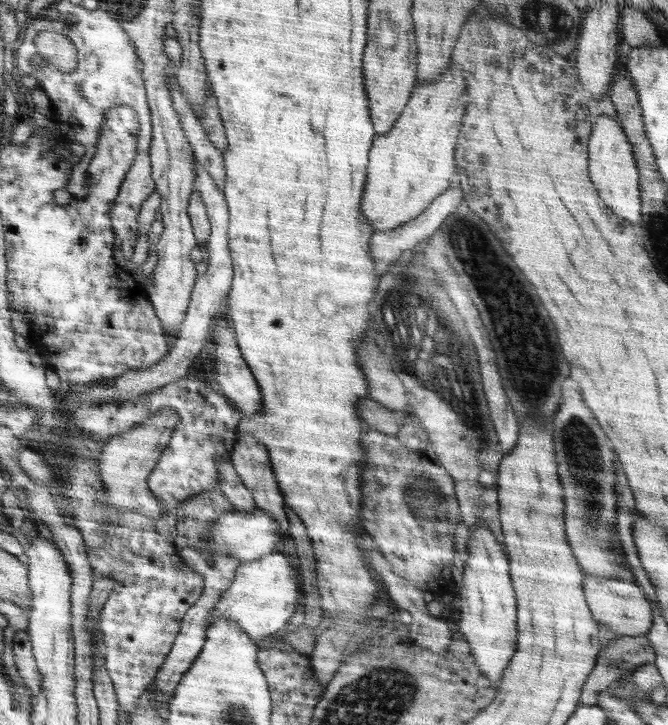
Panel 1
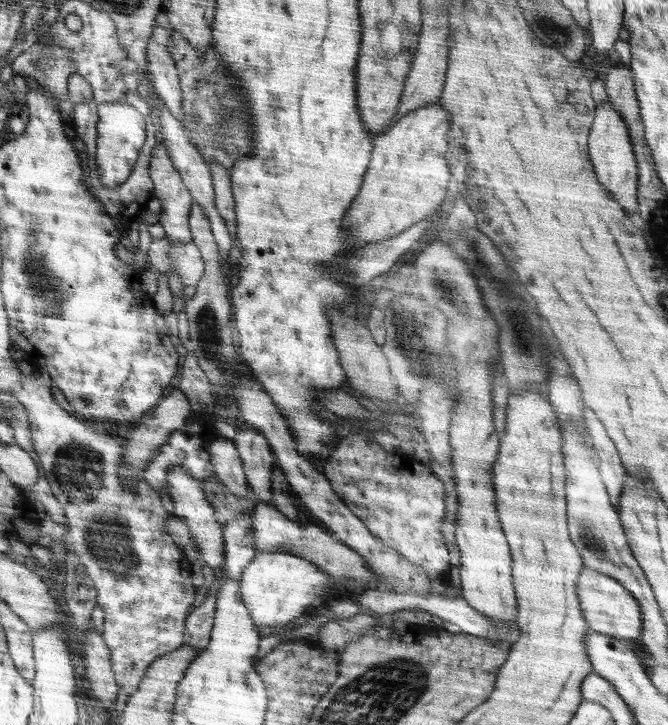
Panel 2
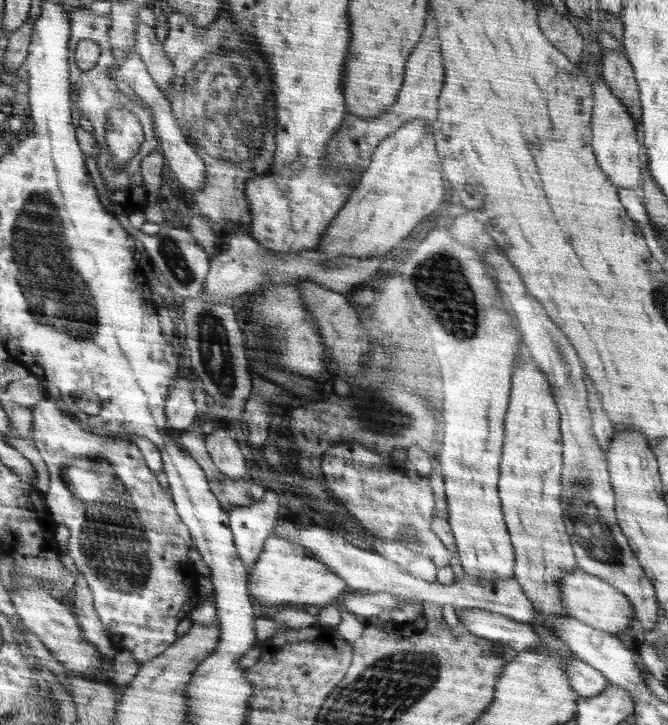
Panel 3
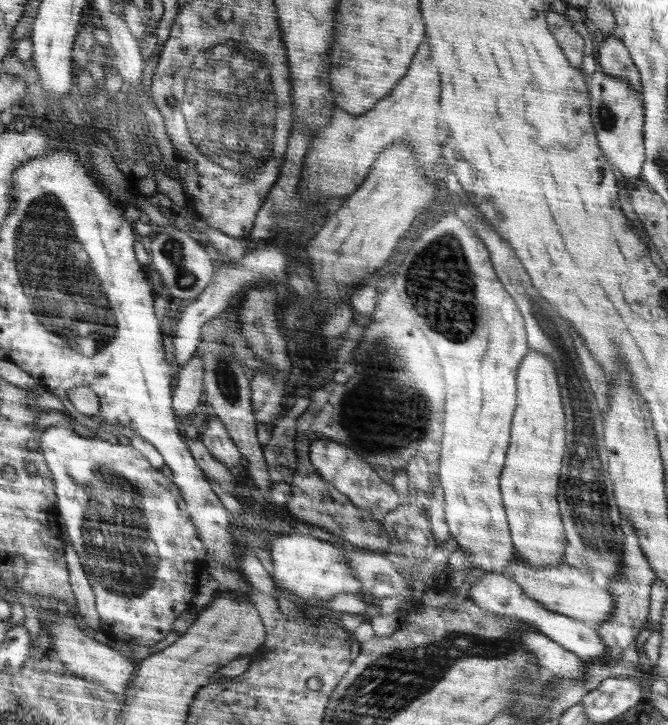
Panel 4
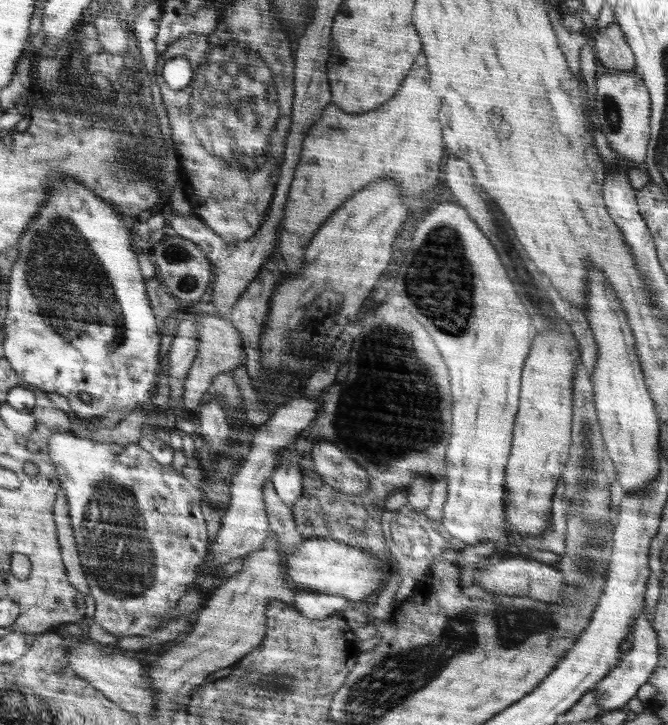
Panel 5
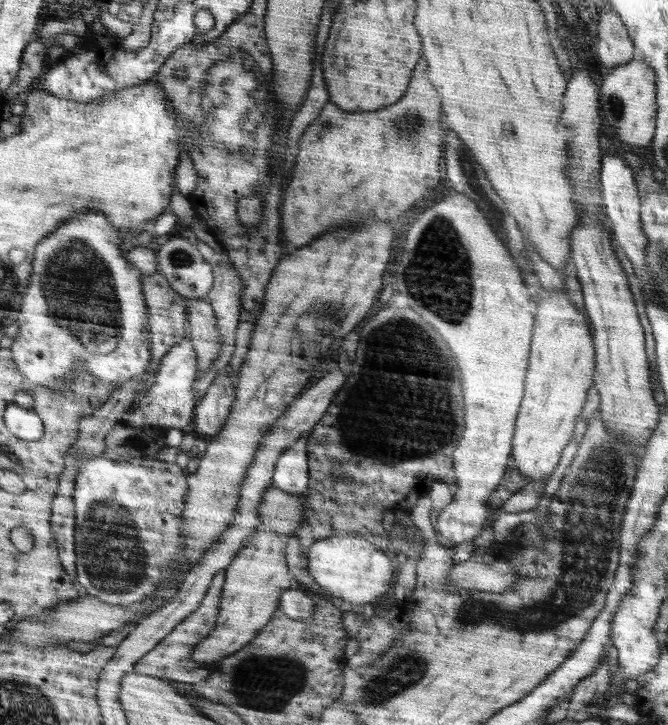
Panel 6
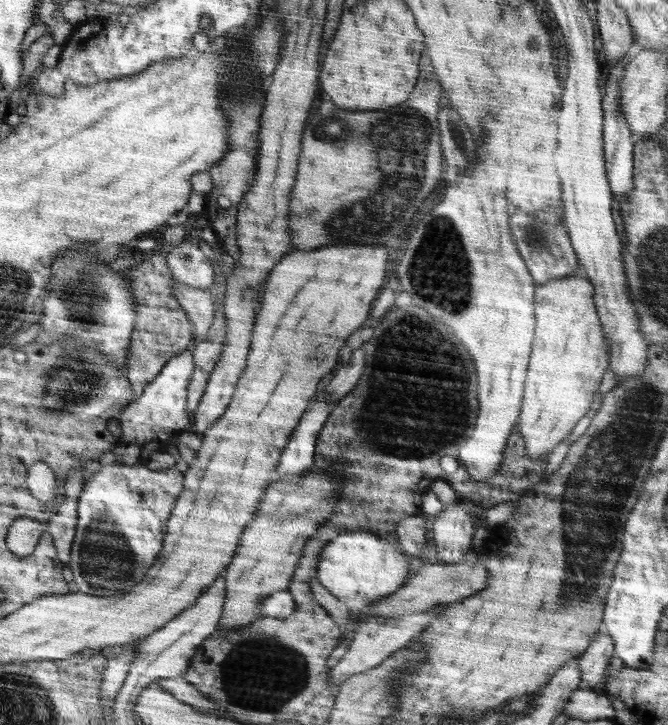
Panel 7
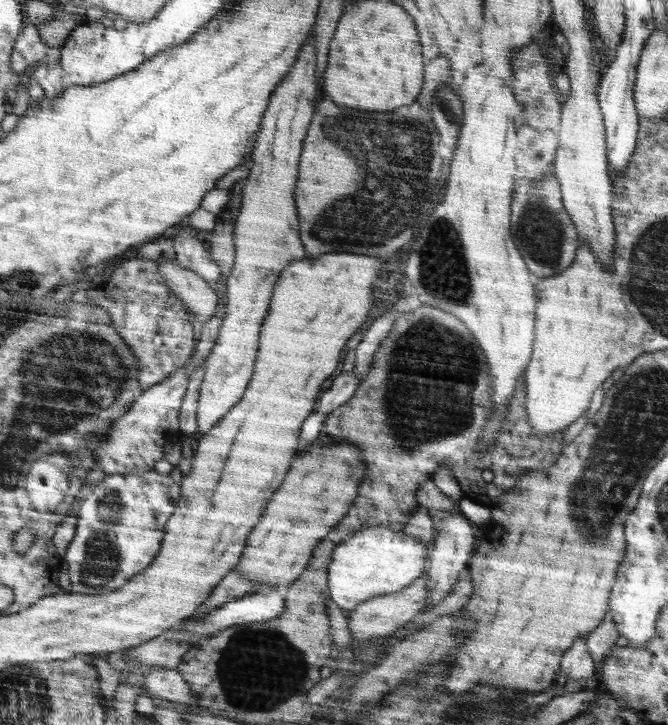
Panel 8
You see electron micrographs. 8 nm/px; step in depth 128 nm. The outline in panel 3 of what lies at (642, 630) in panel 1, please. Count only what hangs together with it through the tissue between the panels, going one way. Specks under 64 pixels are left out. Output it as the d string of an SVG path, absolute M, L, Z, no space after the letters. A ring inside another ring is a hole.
M576 570L568 574L561 581L562 602L565 608L569 610L571 618L582 621L597 630L616 635L624 636L630 628L630 620L634 619L636 610L628 597L622 591L619 591L613 584L603 581L592 573L586 573L584 570Z

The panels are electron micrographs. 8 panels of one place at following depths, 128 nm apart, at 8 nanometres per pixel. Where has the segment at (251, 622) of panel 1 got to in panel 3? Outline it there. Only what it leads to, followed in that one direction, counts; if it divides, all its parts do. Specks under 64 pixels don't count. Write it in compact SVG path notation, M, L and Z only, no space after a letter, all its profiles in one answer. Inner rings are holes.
M272 536L264 541L262 552L258 555L258 559L256 559L252 570L250 570L250 596L254 598L255 607L259 609L260 617L264 606L266 608L272 608L272 606L278 608L280 602L282 602L282 606L298 606L298 604L321 606L326 604L326 602L330 602L332 598L338 598L344 588L347 588L344 580L339 578L334 572L331 572L326 567L326 564L318 562L316 558L312 558L302 546L292 544L292 542L288 542L284 538L278 538L278 536Z

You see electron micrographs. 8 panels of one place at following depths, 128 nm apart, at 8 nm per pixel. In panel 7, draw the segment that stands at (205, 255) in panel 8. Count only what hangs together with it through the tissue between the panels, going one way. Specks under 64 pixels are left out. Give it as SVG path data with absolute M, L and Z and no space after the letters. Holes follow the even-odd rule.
M187 239L172 247L166 255L166 264L176 282L211 290L214 282L213 266L194 240Z

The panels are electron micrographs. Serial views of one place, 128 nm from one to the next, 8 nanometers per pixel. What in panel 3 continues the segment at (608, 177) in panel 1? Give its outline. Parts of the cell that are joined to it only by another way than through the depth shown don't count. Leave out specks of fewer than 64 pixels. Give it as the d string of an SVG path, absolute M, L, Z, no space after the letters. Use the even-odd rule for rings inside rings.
M602 77L594 81L595 108L593 115L593 150L596 154L597 164L602 172L606 172L610 182L626 190L638 190L642 181L642 148L640 134L634 120L628 114L627 109L621 104L609 85Z

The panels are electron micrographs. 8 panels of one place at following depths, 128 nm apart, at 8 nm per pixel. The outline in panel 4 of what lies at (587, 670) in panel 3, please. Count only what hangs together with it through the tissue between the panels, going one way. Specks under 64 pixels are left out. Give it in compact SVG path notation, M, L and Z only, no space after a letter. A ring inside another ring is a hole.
M525 630L519 634L523 648L528 650L542 669L548 669L557 677L567 680L582 682L586 678L586 668L577 654L570 652L557 643L554 643L547 635L536 630Z

